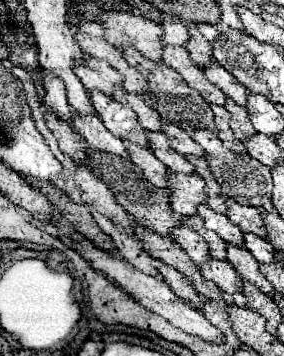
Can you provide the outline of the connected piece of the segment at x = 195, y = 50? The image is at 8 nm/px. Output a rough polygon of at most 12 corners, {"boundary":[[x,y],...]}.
{"boundary":[[190,24],[186,50],[198,66],[214,60],[210,42]]}

